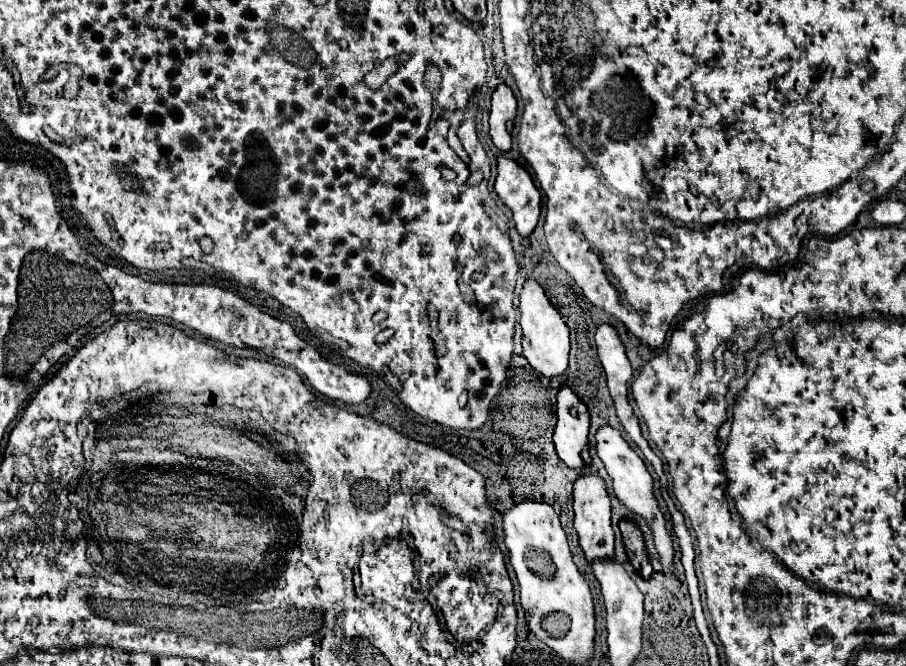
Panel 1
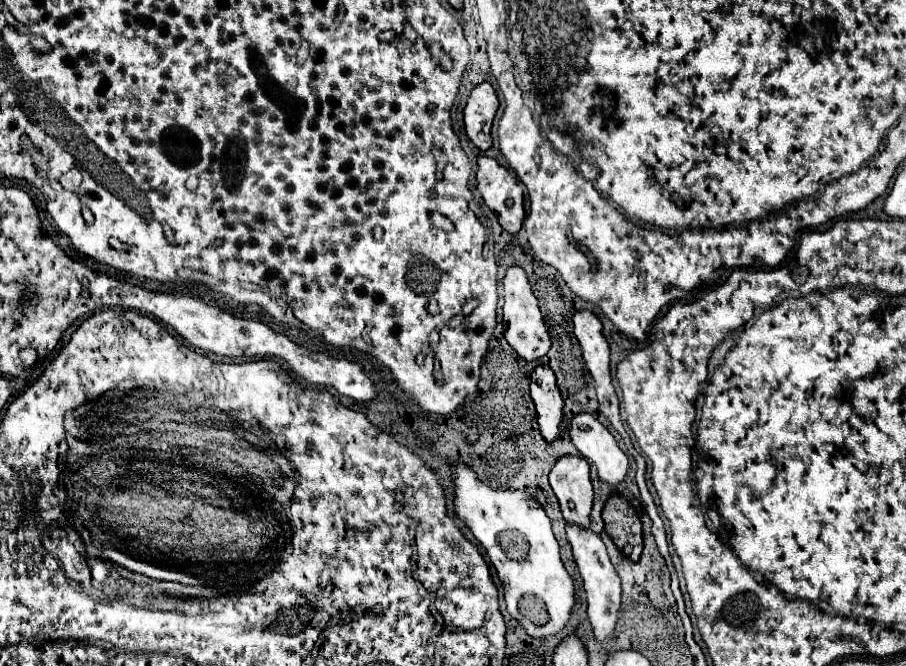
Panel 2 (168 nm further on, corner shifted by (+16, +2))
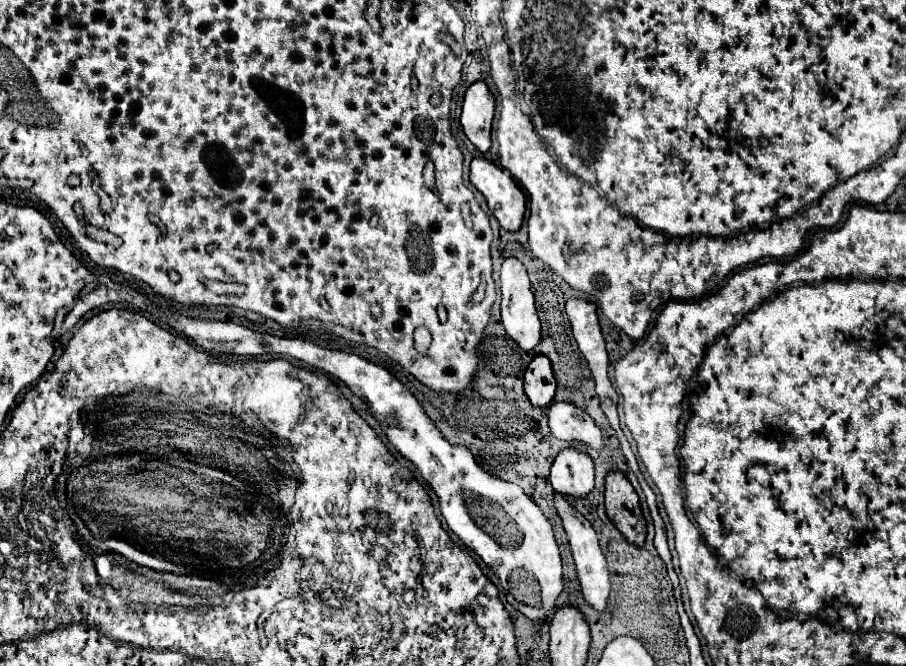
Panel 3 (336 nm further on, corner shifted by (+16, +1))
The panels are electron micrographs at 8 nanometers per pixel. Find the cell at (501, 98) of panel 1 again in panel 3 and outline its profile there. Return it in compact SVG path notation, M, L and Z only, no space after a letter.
M476 81L466 89L462 105L462 127L466 137L486 153L490 149L490 131L494 119L494 95L484 81Z

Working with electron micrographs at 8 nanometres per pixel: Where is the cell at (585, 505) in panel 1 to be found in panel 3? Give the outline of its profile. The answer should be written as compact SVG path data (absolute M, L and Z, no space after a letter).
M566 447L550 469L552 487L566 497L586 497L594 489L594 463L588 453Z

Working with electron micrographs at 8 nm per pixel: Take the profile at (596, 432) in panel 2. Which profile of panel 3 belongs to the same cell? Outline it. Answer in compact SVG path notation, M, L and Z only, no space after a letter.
M554 401L546 409L550 433L562 441L582 441L594 451L602 449L602 431L596 427L592 417L566 401Z

